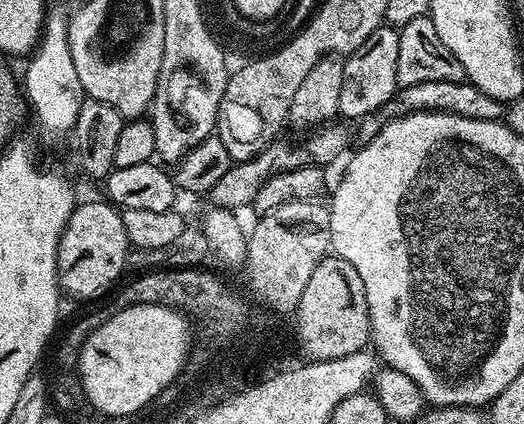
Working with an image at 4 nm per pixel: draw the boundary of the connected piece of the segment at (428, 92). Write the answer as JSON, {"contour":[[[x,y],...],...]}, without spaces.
{"contour":[[[425,80],[425,84],[409,84],[402,87],[383,105],[381,113],[368,114],[366,118],[358,119],[360,143],[373,140],[377,132],[385,125],[385,119],[403,118],[406,114],[420,114],[423,110],[442,110],[445,114],[453,116],[465,116],[466,118],[476,118],[477,120],[489,120],[490,122],[500,121],[505,114],[504,103],[487,96],[481,92],[480,88],[474,86],[468,80],[461,82],[450,82],[449,80]]]}

